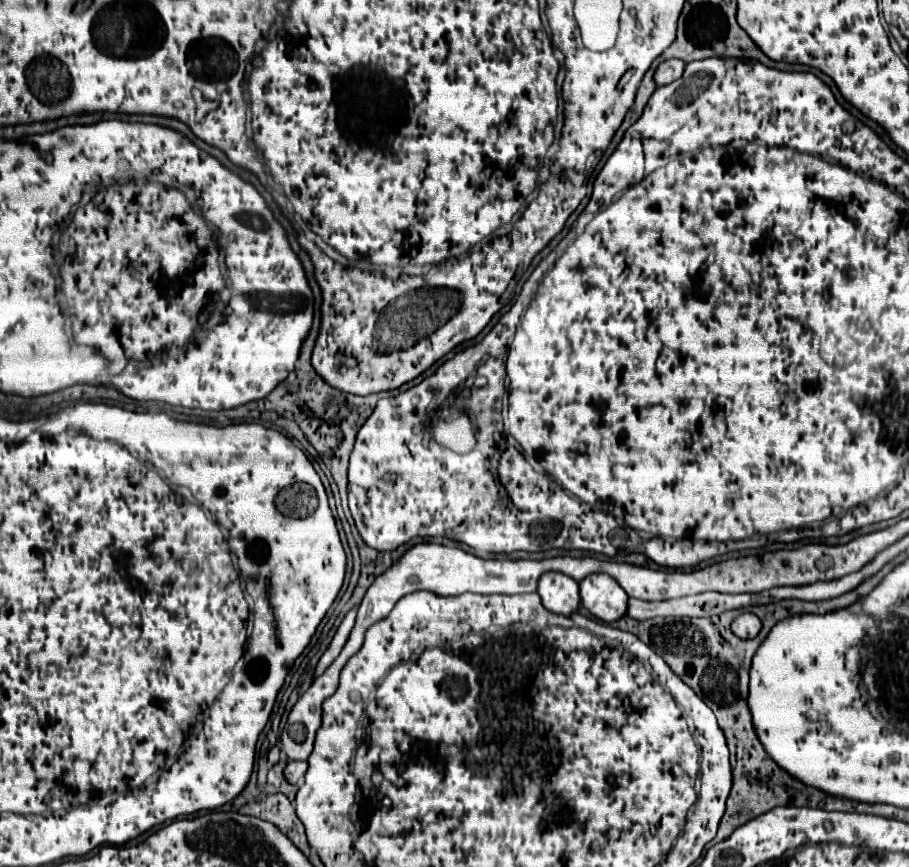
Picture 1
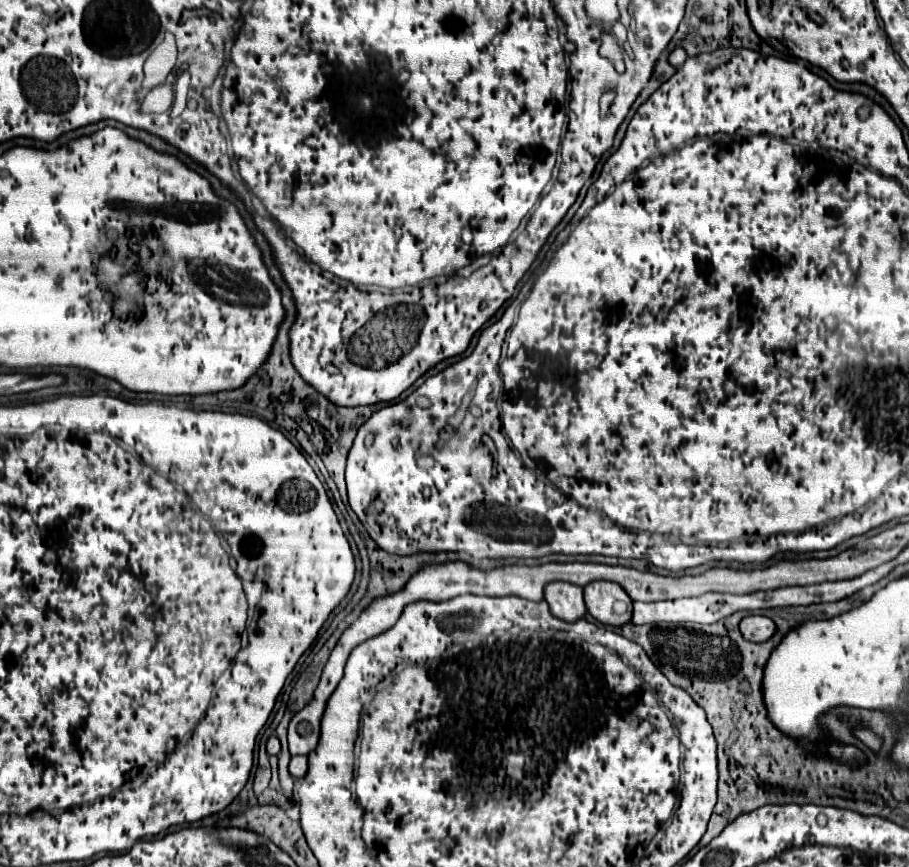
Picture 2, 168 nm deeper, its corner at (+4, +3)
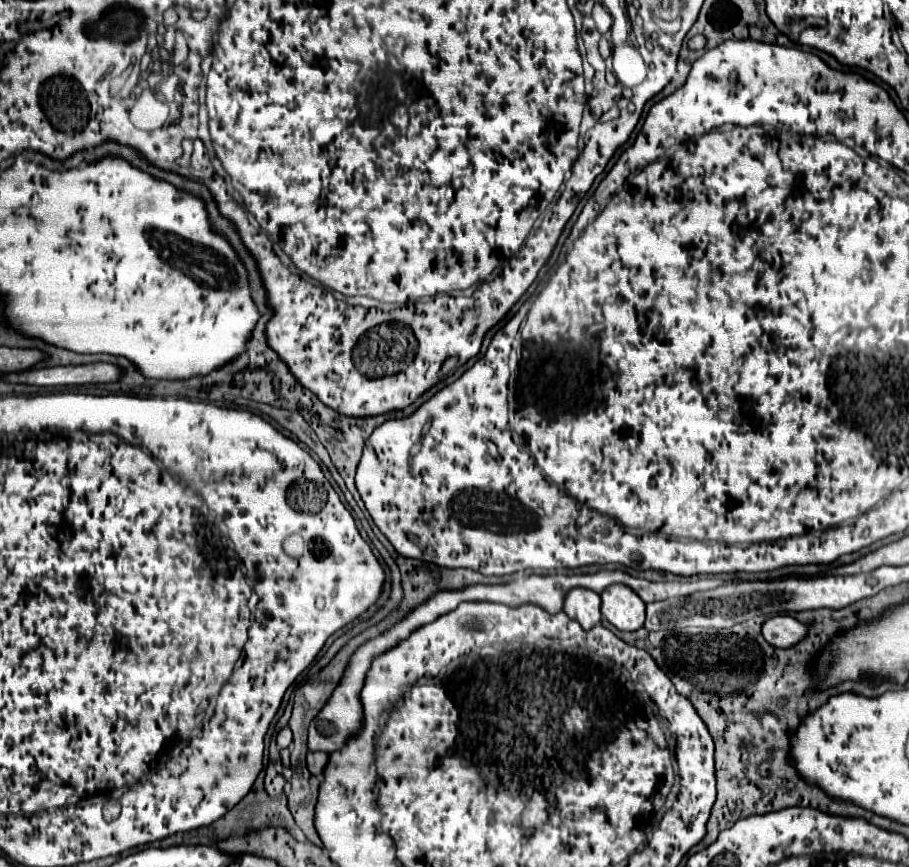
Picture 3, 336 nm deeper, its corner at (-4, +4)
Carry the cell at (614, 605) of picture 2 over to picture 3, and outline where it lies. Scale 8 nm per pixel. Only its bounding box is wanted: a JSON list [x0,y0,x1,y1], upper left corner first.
[602,584,646,630]

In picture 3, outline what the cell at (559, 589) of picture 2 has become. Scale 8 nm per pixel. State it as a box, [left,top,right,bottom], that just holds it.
[564,588,602,630]

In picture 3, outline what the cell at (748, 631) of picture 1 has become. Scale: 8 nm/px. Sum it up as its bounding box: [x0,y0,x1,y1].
[762,616,808,648]

